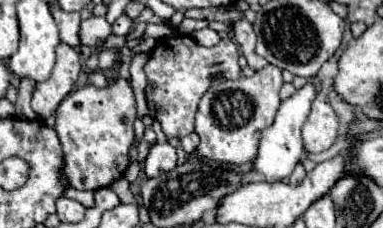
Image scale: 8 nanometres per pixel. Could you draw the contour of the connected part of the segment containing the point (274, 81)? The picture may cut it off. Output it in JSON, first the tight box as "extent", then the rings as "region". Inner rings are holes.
{"extent":[191,65,283,165],"region":[[[265,65],[255,71],[253,77],[241,79],[221,79],[221,71],[215,75],[217,83],[209,87],[203,95],[197,115],[195,115],[195,133],[199,135],[199,145],[191,153],[201,161],[217,161],[223,165],[243,165],[255,159],[257,143],[279,109],[279,89],[283,85],[281,69],[273,65]]]}

